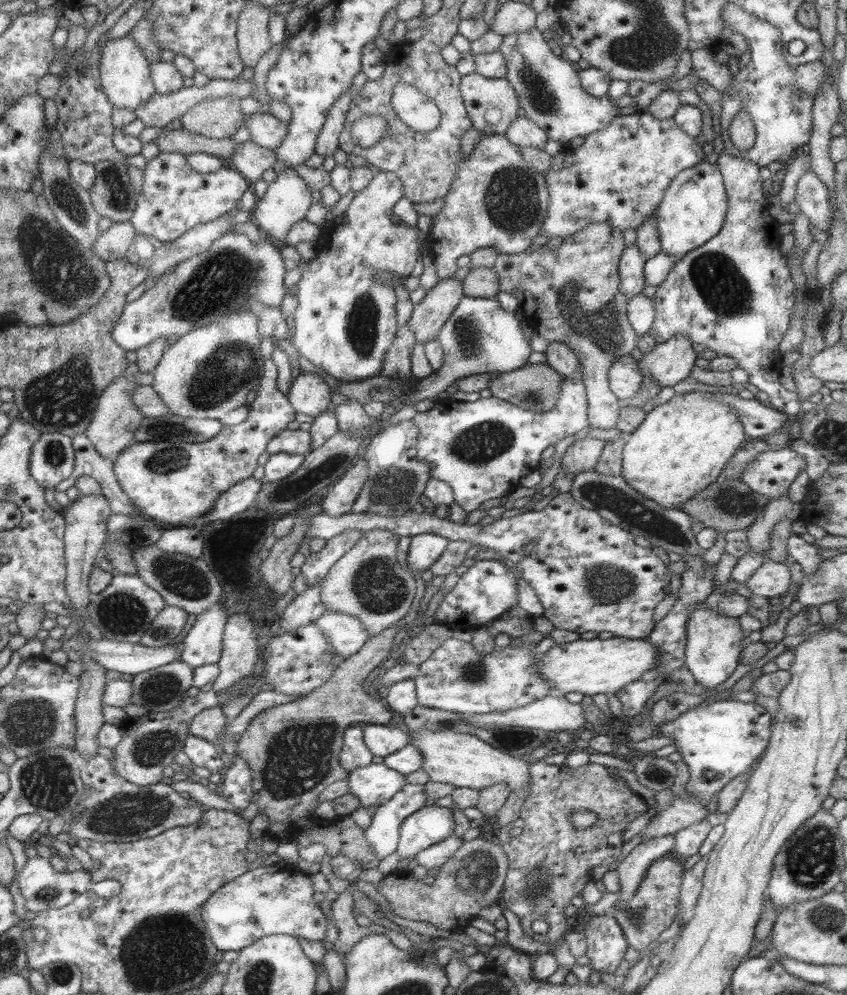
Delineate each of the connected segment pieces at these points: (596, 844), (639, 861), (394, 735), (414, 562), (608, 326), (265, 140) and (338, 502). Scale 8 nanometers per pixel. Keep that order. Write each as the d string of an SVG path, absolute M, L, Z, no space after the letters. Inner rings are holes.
M543 760L532 761L529 766L529 777L531 777L529 778L529 781L531 781L529 786L529 793L528 796L525 797L525 802L521 803L521 809L519 810L519 818L523 821L522 831L515 838L511 838L509 843L504 845L501 844L503 852L506 854L508 860L508 868L500 896L498 898L498 904L501 906L501 908L507 908L507 910L510 910L513 914L515 914L515 916L519 917L522 931L527 936L530 936L533 940L541 940L548 942L548 944L554 944L553 948L550 950L552 953L555 952L554 947L561 946L561 948L563 948L563 946L565 946L565 930L568 929L567 922L565 921L565 915L563 915L563 907L569 904L569 899L571 897L579 896L585 885L591 881L591 878L589 878L588 875L589 870L594 868L594 866L599 866L600 864L609 865L617 859L623 844L622 831L627 828L627 825L629 825L631 821L635 821L639 817L649 815L651 808L648 807L648 805L642 800L640 796L631 792L623 779L619 780L619 778L613 778L613 776L611 776L611 772L609 772L605 766L601 766L601 764L590 764L588 762L583 766L579 766L579 768L573 769L563 764L560 766L545 764ZM579 810L589 810L595 813L595 815L597 815L597 822L595 822L592 827L585 827L582 829L573 827L573 824L571 824L571 815L573 815L575 811ZM533 920L543 920L543 922L546 922L548 924L547 931L542 934L533 933L533 931L531 931L531 922L533 922Z
M668 834L654 839L647 839L636 845L626 857L617 865L615 872L619 882L620 897L611 906L610 910L618 909L633 892L637 890L639 882L645 876L649 863L661 858L663 854L674 848L674 835Z
M366 723L362 727L362 737L371 755L381 756L382 759L405 747L409 742L409 735L405 732L382 724Z
M434 532L416 534L411 537L406 562L411 570L421 573L439 558L447 544L448 541L443 536L437 536Z
M588 222L577 232L566 236L554 250L542 245L534 248L533 252L499 253L492 267L497 274L500 290L517 299L518 317L548 344L561 342L579 359L587 396L588 428L607 430L616 426L622 403L609 391L607 373L616 358L630 354L639 338L626 316L628 299L618 290L618 261L625 247L624 236L617 227L607 222Z
M254 113L245 123L249 131L249 140L274 151L285 138L288 123L277 120L271 113Z
M363 457L355 459L352 467L337 479L321 501L322 510L329 516L341 516L350 510L368 475L368 464Z

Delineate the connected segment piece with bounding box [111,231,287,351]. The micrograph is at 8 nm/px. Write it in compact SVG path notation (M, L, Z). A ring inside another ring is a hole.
M232 231L226 232L214 240L205 251L182 261L170 272L160 276L157 283L148 284L147 290L141 294L140 298L127 302L115 326L111 328L111 339L120 348L134 351L146 346L149 342L155 342L157 338L167 339L174 336L178 339L183 334L191 332L193 328L225 318L229 312L235 312L235 310L249 312L250 300L265 306L279 307L287 294L283 281L285 273L280 247L271 243L268 238L262 236L257 243L251 243L246 235Z

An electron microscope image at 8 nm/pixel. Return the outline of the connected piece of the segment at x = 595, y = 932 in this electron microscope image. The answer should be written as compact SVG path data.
M608 913L592 915L582 934L586 939L589 968L600 973L613 973L628 947L617 921Z

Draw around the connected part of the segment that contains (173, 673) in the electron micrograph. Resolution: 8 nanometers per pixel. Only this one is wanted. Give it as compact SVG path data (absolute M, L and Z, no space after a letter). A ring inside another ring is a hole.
M175 660L128 677L132 686L130 703L145 706L152 712L165 712L177 708L187 696L187 690L193 685L193 669L189 664Z

